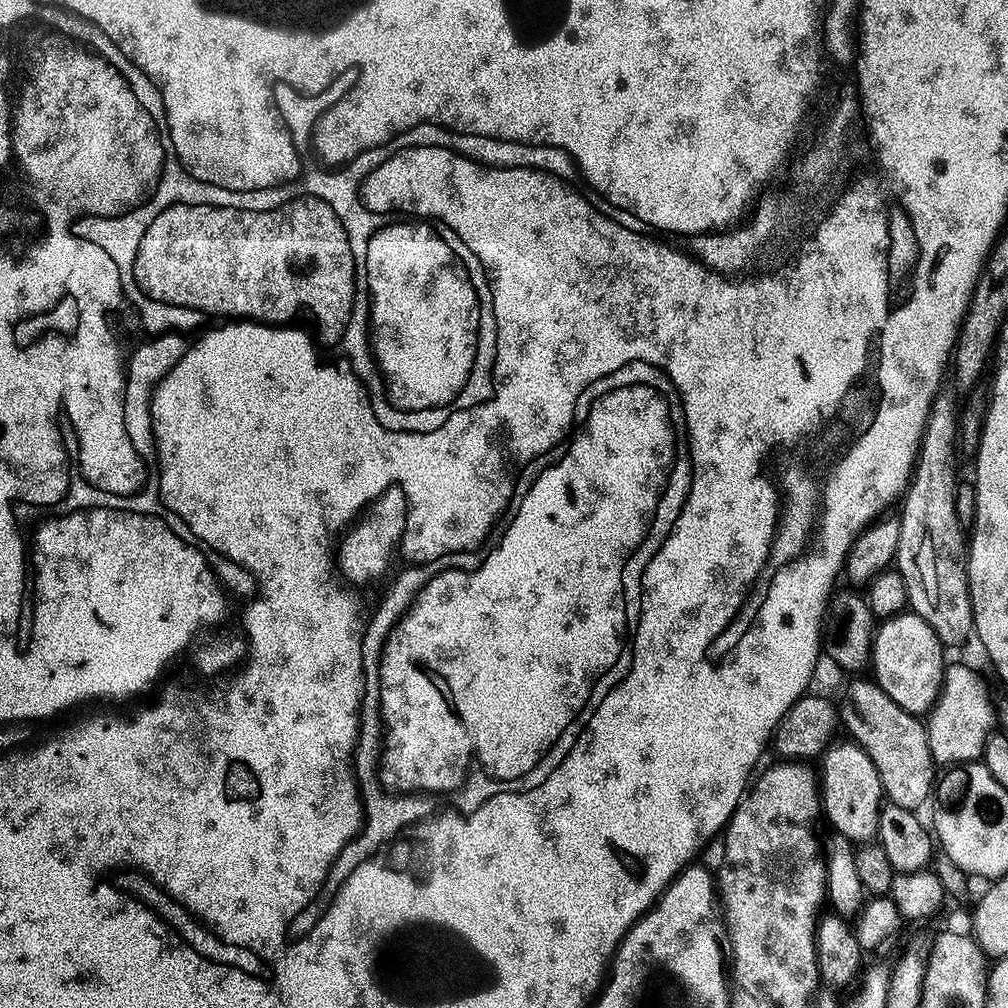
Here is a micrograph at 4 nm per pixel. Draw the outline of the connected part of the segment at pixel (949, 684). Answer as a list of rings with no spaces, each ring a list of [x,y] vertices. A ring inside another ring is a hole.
[[[949,663],[944,670],[944,685],[940,697],[927,713],[926,727],[930,754],[937,765],[952,766],[976,762],[983,757],[988,737],[998,724],[998,712],[984,680],[964,664]]]

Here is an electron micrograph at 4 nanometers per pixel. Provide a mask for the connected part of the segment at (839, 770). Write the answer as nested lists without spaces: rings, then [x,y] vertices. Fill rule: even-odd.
[[[855,742],[833,743],[824,749],[818,764],[822,812],[835,831],[857,845],[877,839],[879,816],[886,797],[874,762]],[[821,763],[821,764],[820,764]]]

